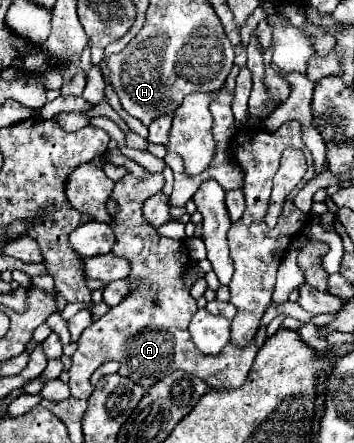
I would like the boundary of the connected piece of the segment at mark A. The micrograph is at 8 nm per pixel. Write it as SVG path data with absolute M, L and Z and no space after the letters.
M127 173L121 181L115 183L111 199L117 201L119 211L117 215L113 215L115 223L111 225L117 237L113 255L131 261L129 277L133 281L139 279L139 287L127 299L123 299L123 303L119 303L91 327L87 327L77 341L79 349L71 359L73 367L69 371L67 383L71 389L71 397L75 399L89 399L89 395L93 393L91 375L101 363L107 361L117 361L121 365L117 373L121 377L129 377L143 389L153 387L159 379L171 375L177 369L203 379L211 389L241 387L259 351L255 343L251 343L249 347L235 347L231 342L216 356L203 355L199 353L199 349L195 349L187 327L197 311L197 301L189 295L189 287L185 285L183 277L189 271L197 271L201 275L201 269L197 263L191 261L187 245L183 241L161 237L141 213L145 199L159 193L163 183L163 173L147 175L143 179Z

